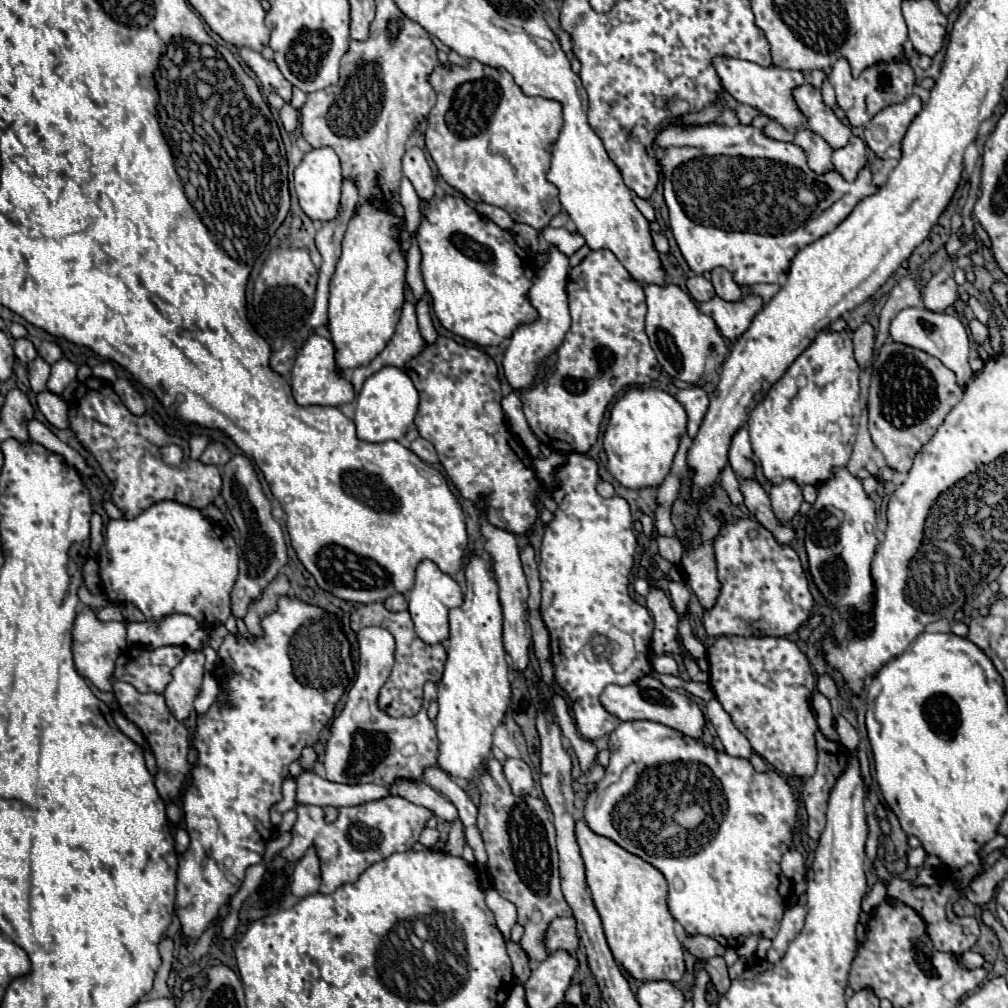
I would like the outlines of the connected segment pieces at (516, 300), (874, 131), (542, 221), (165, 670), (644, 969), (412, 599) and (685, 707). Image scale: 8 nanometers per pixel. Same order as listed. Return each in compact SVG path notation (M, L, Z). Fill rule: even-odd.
M434 195L430 201L420 201L420 213L422 213L422 221L416 229L416 243L418 249L422 253L422 261L420 261L420 271L422 271L422 279L424 279L424 287L432 297L432 309L440 321L442 327L446 327L450 333L460 335L472 343L478 345L500 345L504 341L504 337L510 337L510 331L514 331L514 327L518 327L518 323L522 323L522 319L534 319L534 307L530 307L530 303L526 303L526 287L530 287L530 279L532 279L532 265L524 259L522 253L526 253L524 249L520 249L516 245L516 241L512 239L514 235L506 229L500 229L496 223L492 223L488 217L480 215L474 207L470 207L462 197L452 197L452 195Z
M912 95L904 103L890 105L882 109L874 119L866 125L864 141L880 159L900 159L900 143L902 137L912 123L912 119L920 113L922 101L918 95Z
M476 59L466 67L436 65L428 83L436 91L436 105L428 113L424 137L444 181L474 203L502 207L516 223L538 229L564 255L578 251L584 245L580 233L550 227L550 219L562 209L556 185L546 179L552 147L562 129L562 105L524 95L506 69L488 67Z
M130 647L116 661L114 679L134 685L138 693L162 693L166 683L170 683L170 671L186 651L182 647L160 647L144 649Z
M582 817L576 819L576 841L586 869L586 885L592 893L596 911L602 919L604 935L614 959L638 981L662 981L662 979L672 983L680 981L684 975L684 947L674 935L674 917L666 907L668 887L664 875L638 855L628 853L626 849L616 845L612 839L590 831L590 827Z
M422 561L416 569L416 585L408 593L408 611L412 615L414 629L416 629L418 637L428 645L446 641L448 639L448 611L452 607L460 607L460 605L462 605L460 585L450 575L442 573L436 567L436 563Z
M646 675L642 679L638 679L638 683L626 685L626 687L618 687L618 685L608 685L604 689L604 697L602 697L602 705L606 707L606 711L610 711L612 715L616 715L620 721L634 721L634 719L648 719L648 721L656 721L662 725L668 725L676 731L680 731L682 735L688 735L692 739L700 739L706 719L704 713L700 711L700 707L686 695L668 689L660 683L658 677L654 675Z

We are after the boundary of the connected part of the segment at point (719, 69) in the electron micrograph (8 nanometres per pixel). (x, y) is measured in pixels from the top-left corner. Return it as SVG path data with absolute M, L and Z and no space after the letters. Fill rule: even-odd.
M714 57L712 65L720 77L722 87L736 101L756 107L770 119L776 119L778 123L782 123L782 127L792 133L794 133L794 127L806 127L806 117L798 111L794 97L792 97L792 89L798 83L804 83L804 77L800 71L786 71L786 69L778 69L778 67L760 67L752 61L742 61L742 59L734 59L734 57Z

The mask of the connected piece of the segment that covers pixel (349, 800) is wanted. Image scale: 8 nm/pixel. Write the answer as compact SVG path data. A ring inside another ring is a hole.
M306 771L296 777L296 805L362 805L372 799L386 797L388 793L388 787L382 785L330 783L324 777L318 777L314 771Z

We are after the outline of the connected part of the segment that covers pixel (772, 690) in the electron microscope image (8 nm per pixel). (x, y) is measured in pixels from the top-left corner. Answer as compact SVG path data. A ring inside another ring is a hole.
M718 637L708 649L710 687L734 725L746 735L752 749L764 757L774 769L786 775L810 777L816 767L816 717L810 707L810 697L816 689L816 679L806 655L796 643L784 637Z

